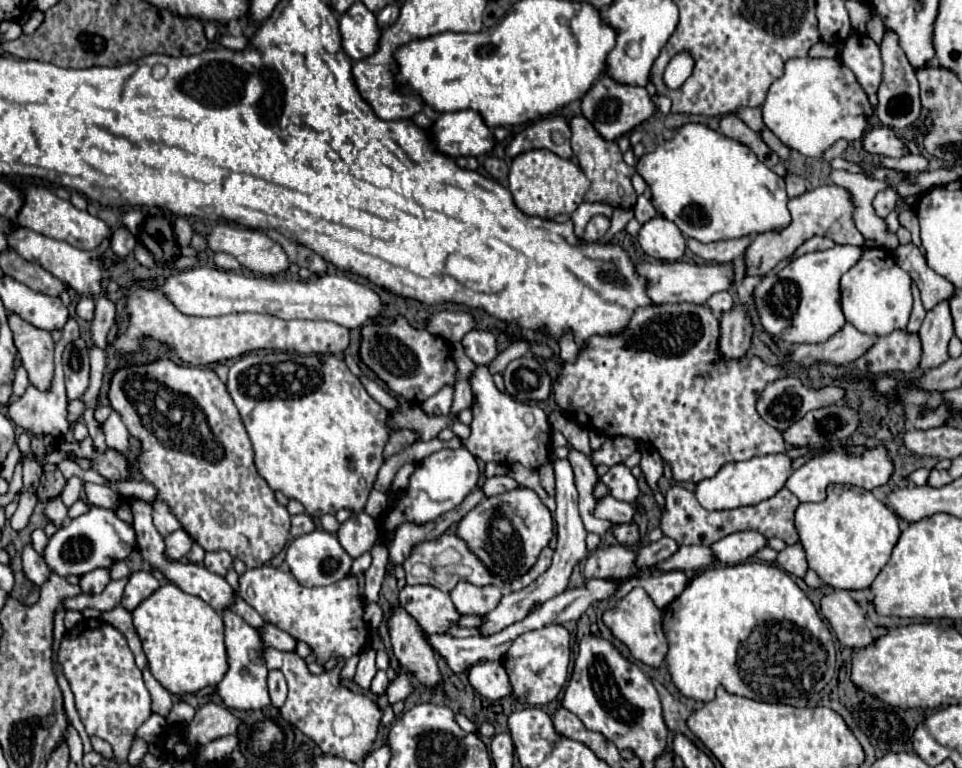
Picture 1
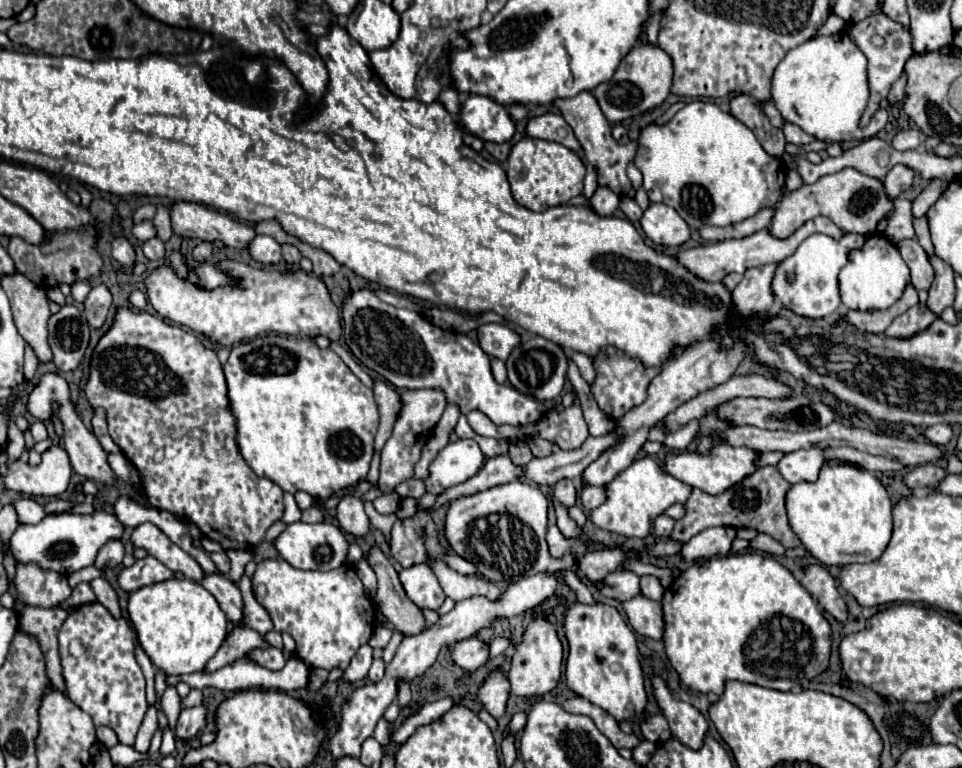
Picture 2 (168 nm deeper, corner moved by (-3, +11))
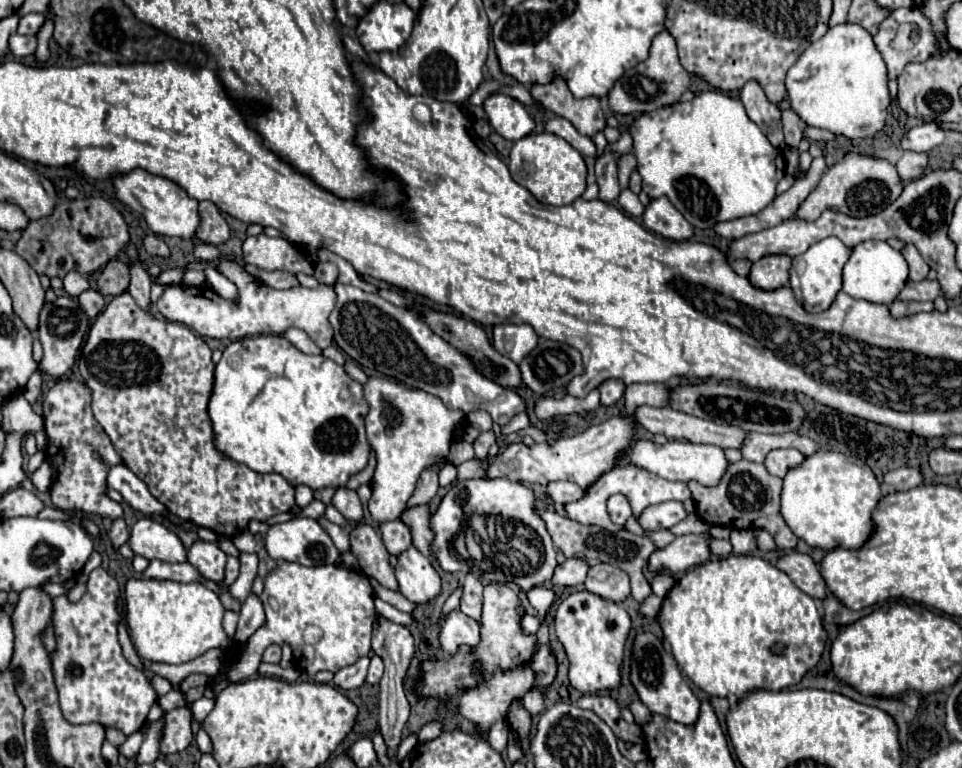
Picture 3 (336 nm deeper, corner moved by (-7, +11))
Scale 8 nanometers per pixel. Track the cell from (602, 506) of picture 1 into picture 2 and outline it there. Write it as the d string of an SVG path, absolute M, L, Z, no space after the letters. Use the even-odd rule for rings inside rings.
M582 487L580 491L580 503L584 509L594 509L600 503L604 503L606 495L604 495L604 487Z

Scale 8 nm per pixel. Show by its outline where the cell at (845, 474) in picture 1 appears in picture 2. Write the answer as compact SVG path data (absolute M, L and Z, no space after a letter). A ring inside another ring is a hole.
M800 449L784 455L778 461L778 471L788 483L800 481L816 481L822 463L826 461L822 449Z

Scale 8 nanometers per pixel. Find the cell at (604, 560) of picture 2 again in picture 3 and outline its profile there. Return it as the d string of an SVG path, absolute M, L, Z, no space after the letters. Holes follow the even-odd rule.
M566 559L562 565L556 567L552 583L554 585L562 585L562 587L570 587L570 589L578 589L584 585L586 575L588 575L590 565L584 559Z

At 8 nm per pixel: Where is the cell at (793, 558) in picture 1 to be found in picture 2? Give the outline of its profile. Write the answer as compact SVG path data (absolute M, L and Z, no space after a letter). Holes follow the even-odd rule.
M758 533L754 539L750 539L750 549L770 553L770 555L784 555L784 547L766 533Z

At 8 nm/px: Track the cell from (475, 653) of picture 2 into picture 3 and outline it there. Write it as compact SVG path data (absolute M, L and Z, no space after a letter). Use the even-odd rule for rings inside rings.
M460 609L452 611L446 617L446 623L440 631L440 645L444 653L454 655L462 645L476 649L478 643L480 643L480 625L474 619L466 617Z

